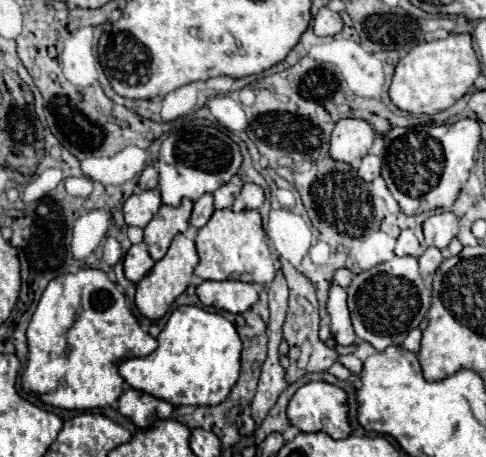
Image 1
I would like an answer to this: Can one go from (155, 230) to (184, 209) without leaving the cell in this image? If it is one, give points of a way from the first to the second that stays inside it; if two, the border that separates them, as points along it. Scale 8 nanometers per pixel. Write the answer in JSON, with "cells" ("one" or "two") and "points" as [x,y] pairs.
{"cells":"one","points":[[157,229]]}

